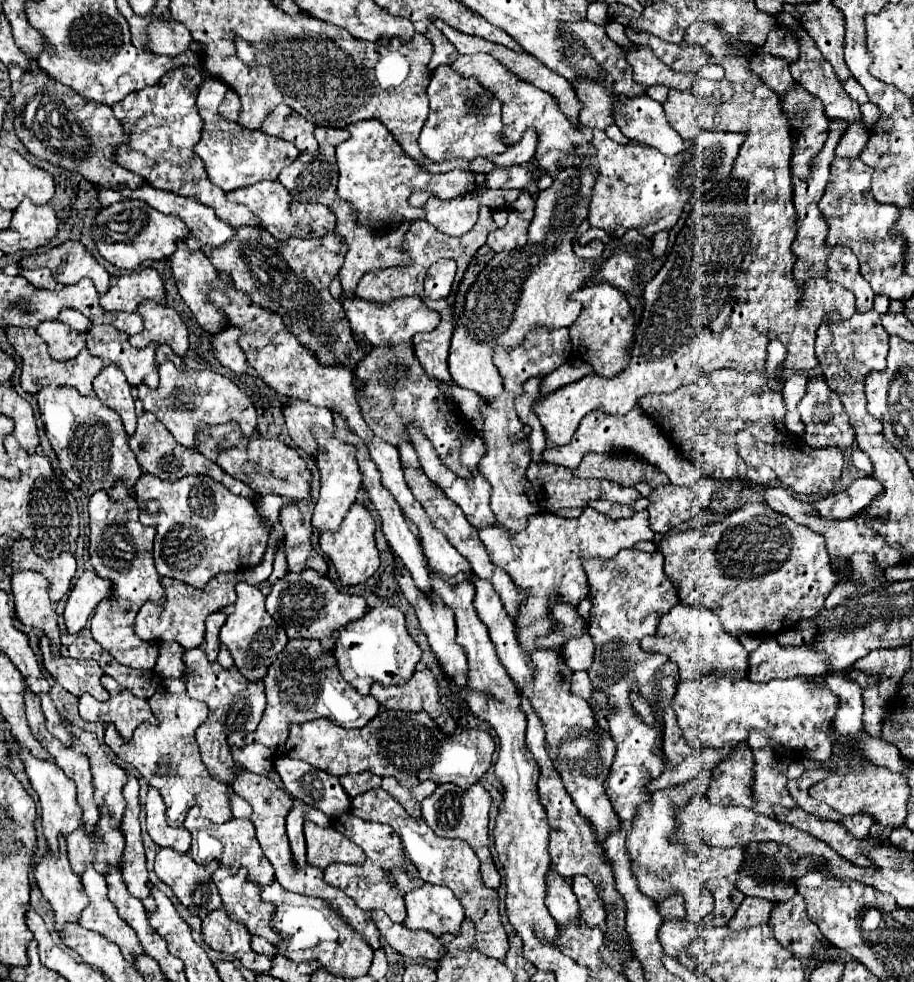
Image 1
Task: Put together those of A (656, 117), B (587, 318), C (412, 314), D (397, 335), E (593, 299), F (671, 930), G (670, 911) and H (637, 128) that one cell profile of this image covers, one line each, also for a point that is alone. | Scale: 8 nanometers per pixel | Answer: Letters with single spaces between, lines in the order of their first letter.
A H
B E
C D
F
G

